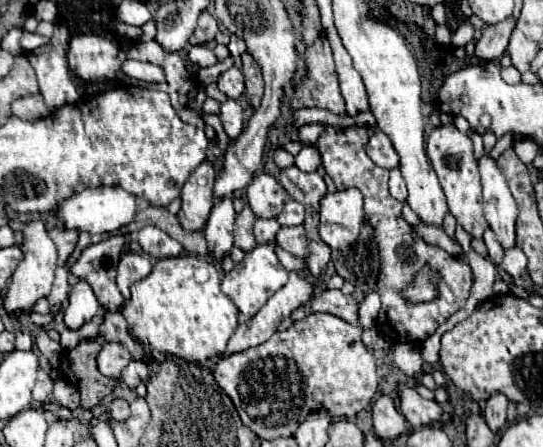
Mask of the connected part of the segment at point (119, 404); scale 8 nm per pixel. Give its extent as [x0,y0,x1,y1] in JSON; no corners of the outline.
[109,398,129,422]

